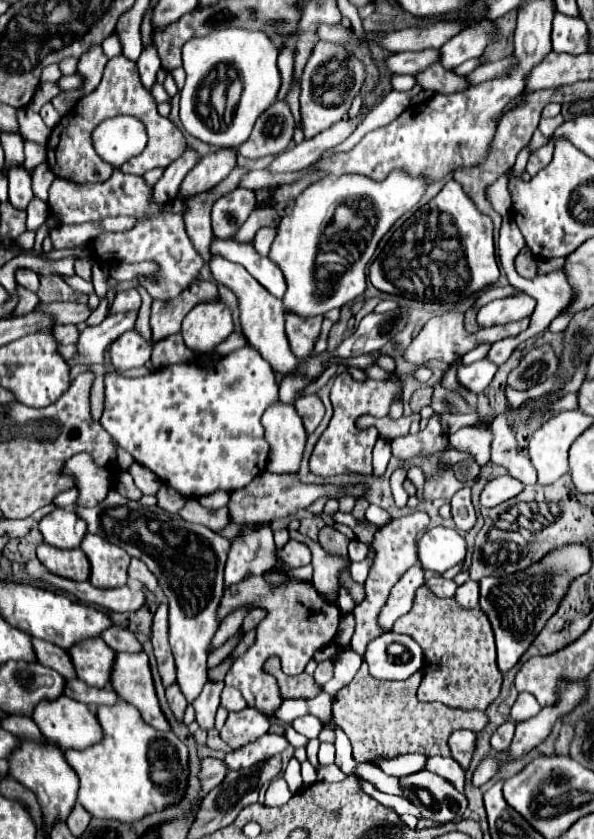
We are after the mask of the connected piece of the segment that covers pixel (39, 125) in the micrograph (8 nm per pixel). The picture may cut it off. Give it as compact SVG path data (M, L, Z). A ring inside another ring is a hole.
M30 108L18 110L18 122L20 122L20 130L26 136L26 140L46 144L46 140L50 136L50 128L44 126L42 118L36 112L32 112Z

